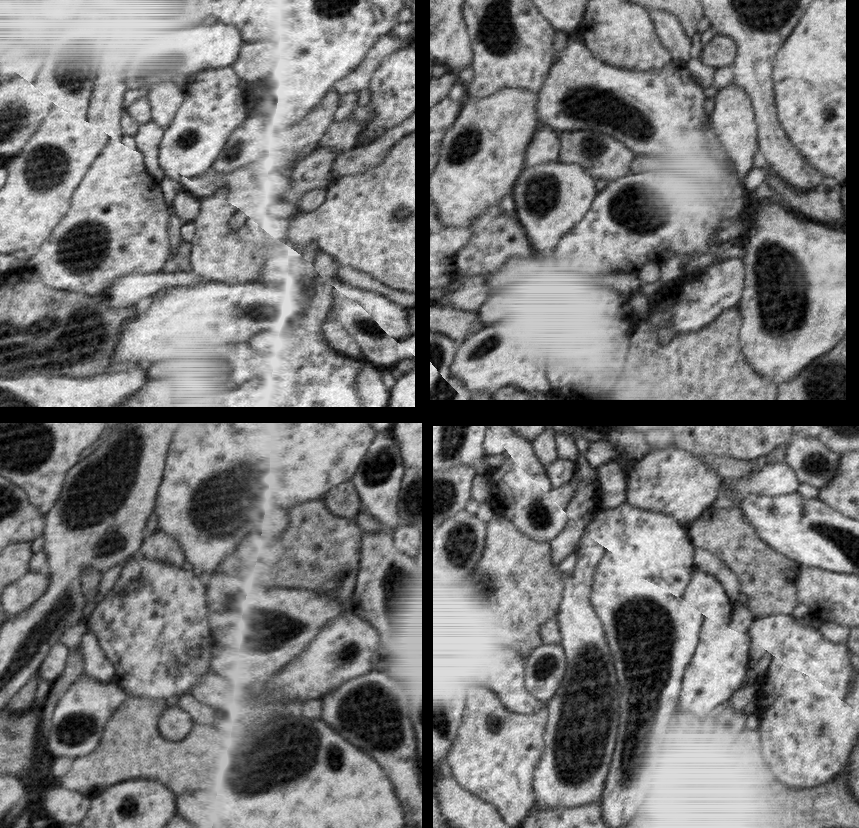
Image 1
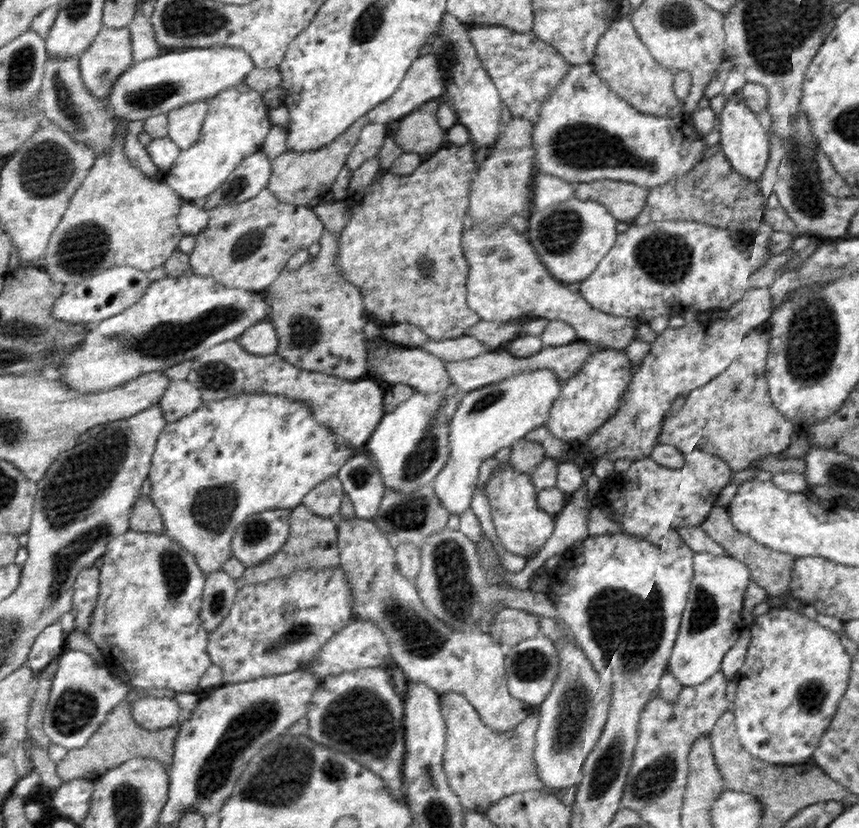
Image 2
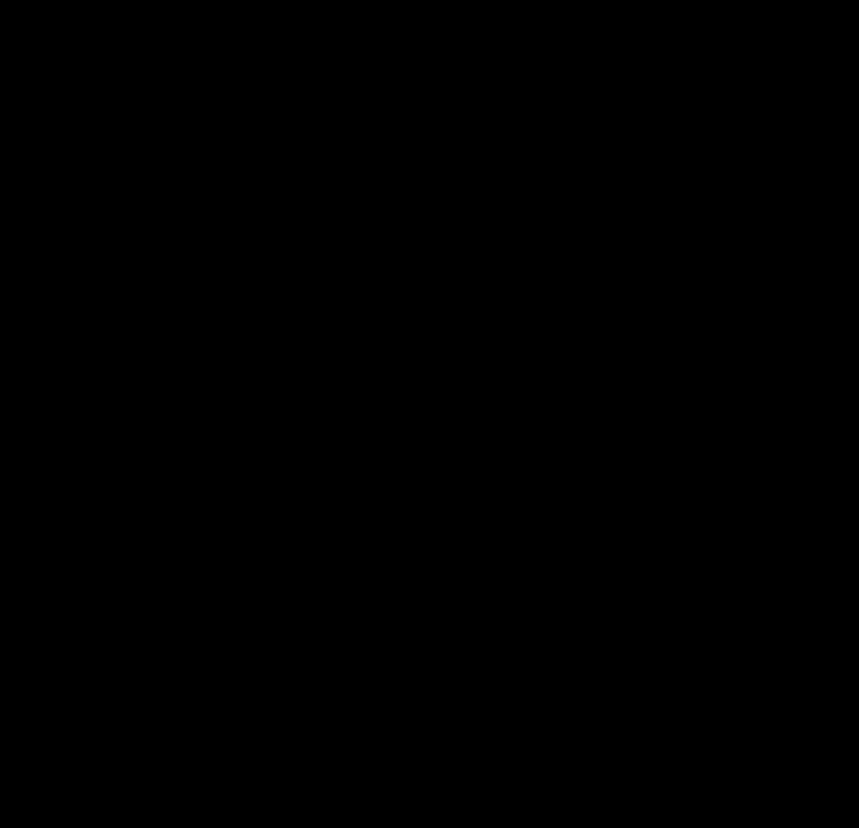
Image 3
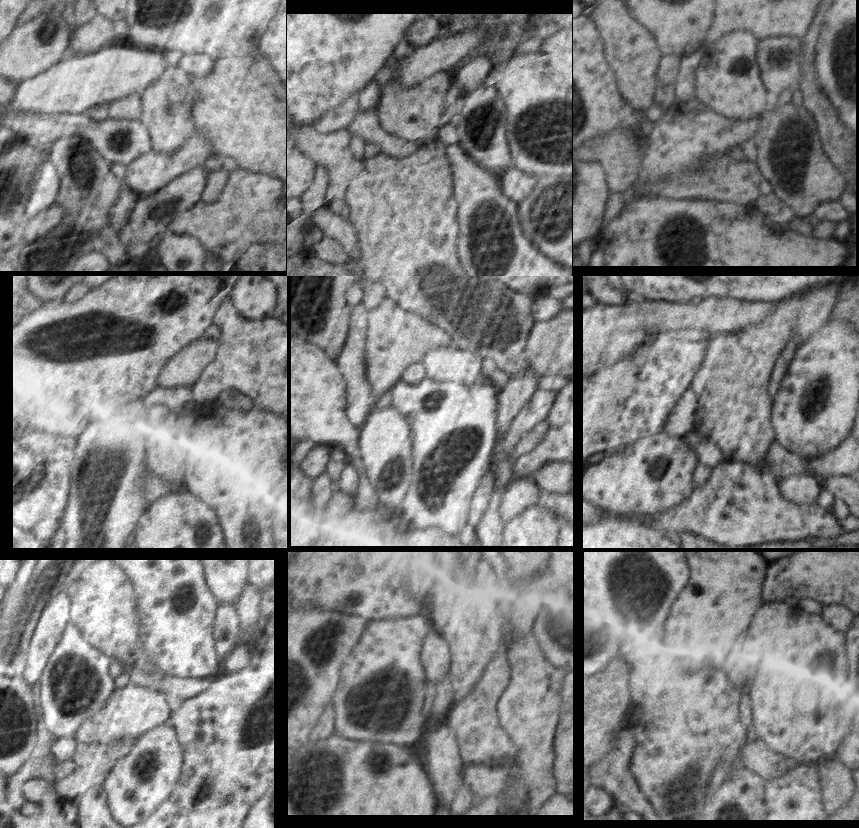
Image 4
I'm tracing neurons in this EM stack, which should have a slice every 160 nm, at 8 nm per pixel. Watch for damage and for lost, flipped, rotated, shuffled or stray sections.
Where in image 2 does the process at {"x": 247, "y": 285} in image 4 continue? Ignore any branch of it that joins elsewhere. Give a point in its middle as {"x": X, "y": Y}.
{"x": 262, "y": 339}

